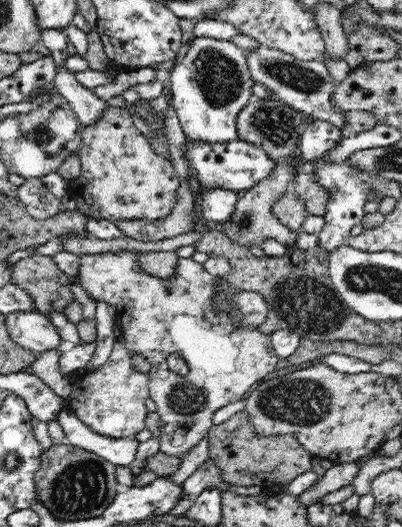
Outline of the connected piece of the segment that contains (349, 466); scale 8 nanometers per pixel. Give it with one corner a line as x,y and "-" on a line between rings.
359,459
359,464
354,462
345,462
343,464
333,464
328,468
323,476
318,477
316,483
307,487
298,497
307,507
315,505
319,498
323,498
329,492
335,492
343,485
347,486
354,481
358,470
365,462

